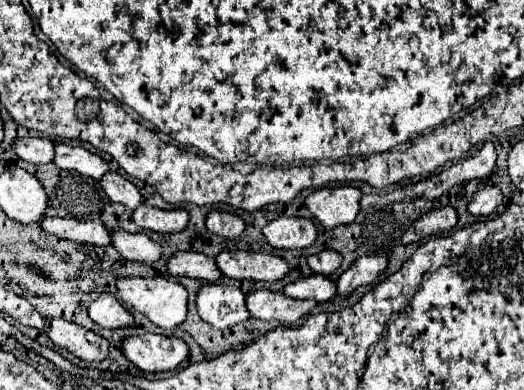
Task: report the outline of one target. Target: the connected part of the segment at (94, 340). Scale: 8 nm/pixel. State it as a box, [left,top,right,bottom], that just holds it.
[47,318,109,362]

